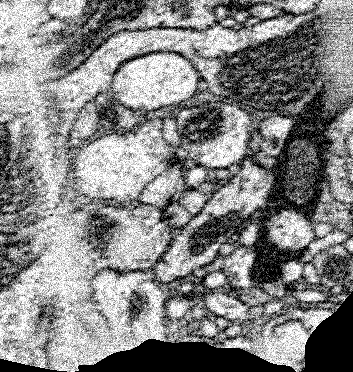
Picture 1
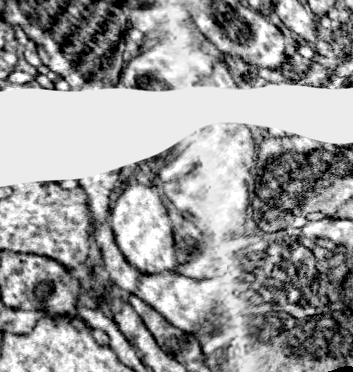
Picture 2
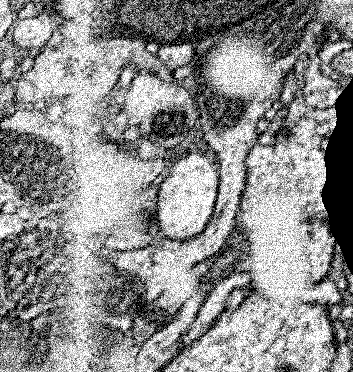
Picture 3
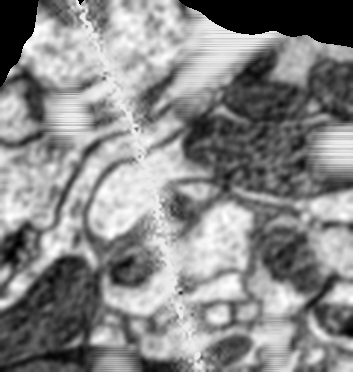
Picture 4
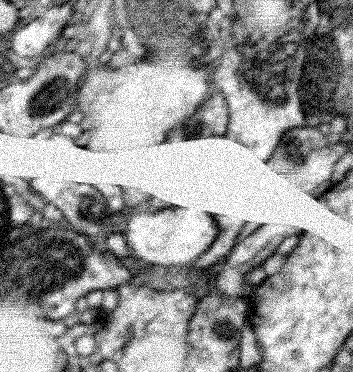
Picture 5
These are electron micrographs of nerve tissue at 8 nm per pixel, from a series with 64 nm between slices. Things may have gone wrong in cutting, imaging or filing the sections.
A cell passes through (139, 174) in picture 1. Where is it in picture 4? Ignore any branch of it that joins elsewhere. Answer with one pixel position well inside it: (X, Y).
(226, 236)

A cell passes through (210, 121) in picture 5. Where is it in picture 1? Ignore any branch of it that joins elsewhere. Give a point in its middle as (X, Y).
(85, 124)

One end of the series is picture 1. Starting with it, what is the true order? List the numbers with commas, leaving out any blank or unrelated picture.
1, 4, 3, 2, 5

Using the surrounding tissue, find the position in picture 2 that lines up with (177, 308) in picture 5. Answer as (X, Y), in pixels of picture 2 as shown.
(69, 242)

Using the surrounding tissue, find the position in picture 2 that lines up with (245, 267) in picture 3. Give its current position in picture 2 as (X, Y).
(84, 299)

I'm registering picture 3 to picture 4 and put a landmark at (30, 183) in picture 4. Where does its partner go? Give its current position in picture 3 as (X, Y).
(282, 192)

